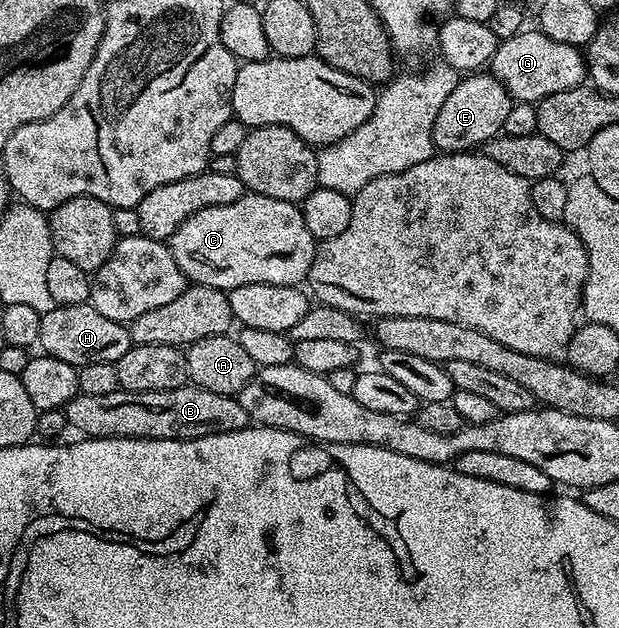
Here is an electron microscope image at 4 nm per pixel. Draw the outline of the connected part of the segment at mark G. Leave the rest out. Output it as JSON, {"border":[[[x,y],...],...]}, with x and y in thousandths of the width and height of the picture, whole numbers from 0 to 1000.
{"border":[[[848,46],[838,56],[811,62],[803,67],[801,83],[792,102],[793,118],[814,131],[814,139],[829,159],[837,164],[868,166],[874,158],[889,154],[895,148],[908,148],[914,142],[939,137],[947,126],[947,88],[939,76],[911,72],[882,59],[869,46]]]}

